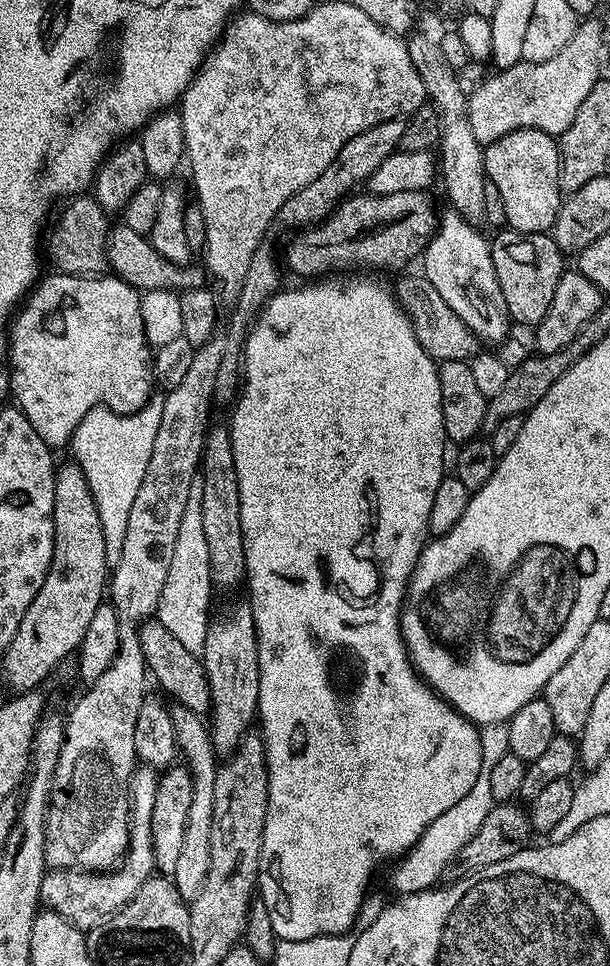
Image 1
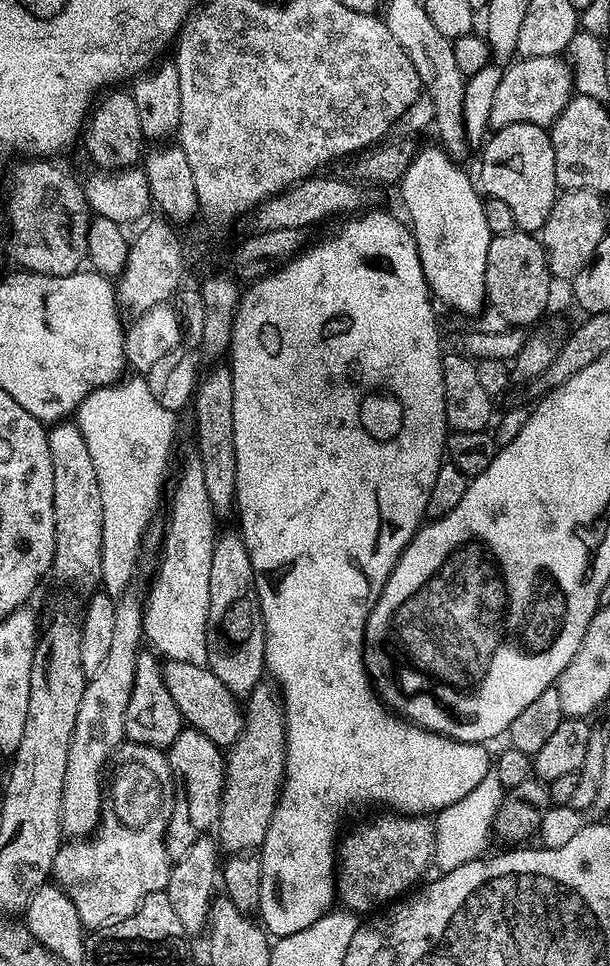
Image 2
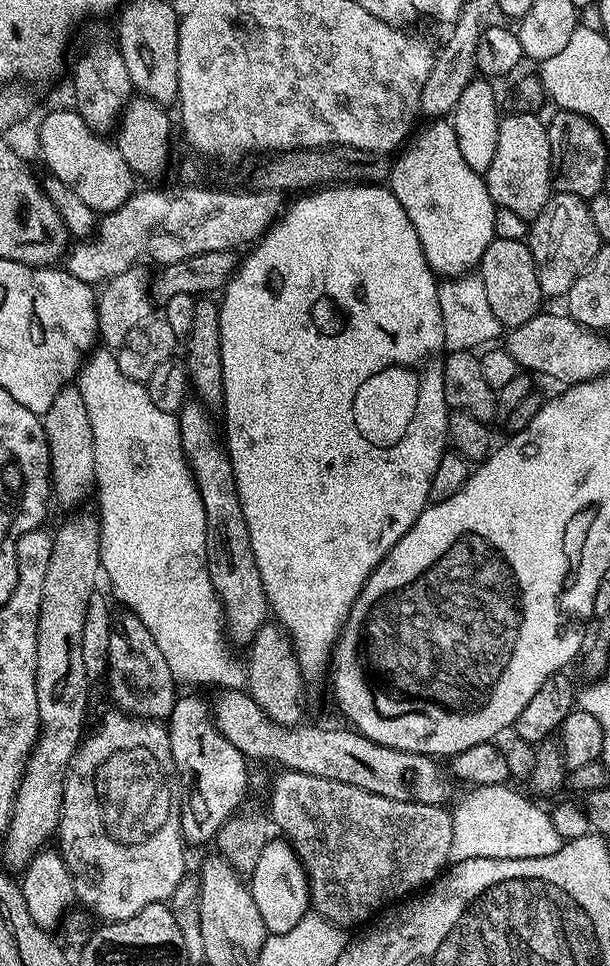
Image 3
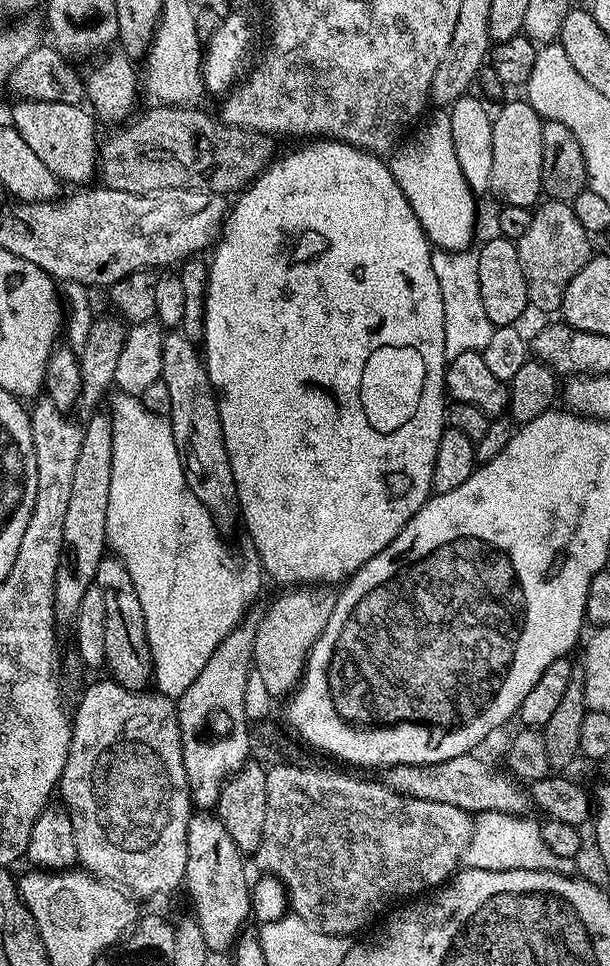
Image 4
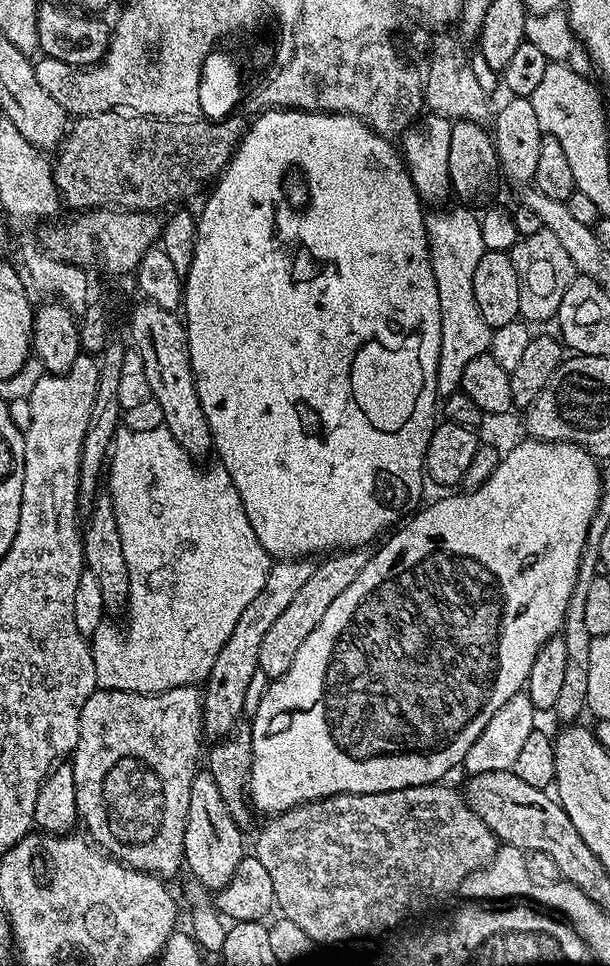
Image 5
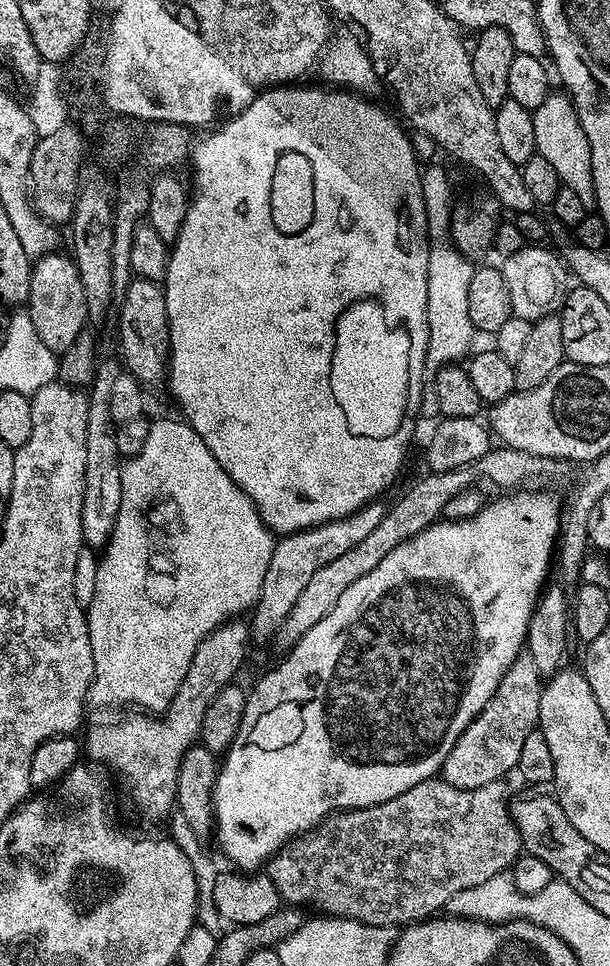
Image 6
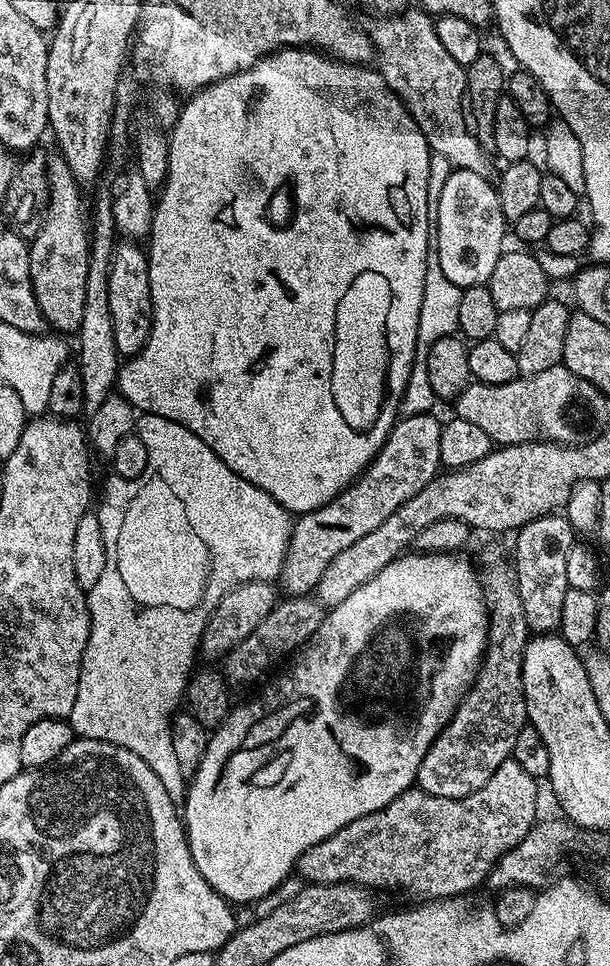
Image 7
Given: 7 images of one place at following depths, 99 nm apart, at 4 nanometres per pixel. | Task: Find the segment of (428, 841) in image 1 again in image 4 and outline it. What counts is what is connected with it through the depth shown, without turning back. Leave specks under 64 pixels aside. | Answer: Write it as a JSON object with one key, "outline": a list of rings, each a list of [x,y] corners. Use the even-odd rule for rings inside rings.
{"outline":[[[482,812],[475,817],[472,826],[470,846],[466,846],[463,867],[481,868],[482,870],[542,870],[550,872],[559,869],[562,860],[548,848],[543,840],[541,825],[527,820],[529,817],[515,812]]]}

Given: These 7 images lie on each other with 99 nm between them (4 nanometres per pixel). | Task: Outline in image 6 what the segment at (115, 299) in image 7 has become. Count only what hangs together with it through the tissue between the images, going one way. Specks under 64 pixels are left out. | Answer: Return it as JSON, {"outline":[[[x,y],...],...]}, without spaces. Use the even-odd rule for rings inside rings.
{"outline":[[[134,278],[125,296],[119,301],[120,352],[123,367],[131,372],[141,385],[148,386],[151,380],[165,379],[168,371],[168,319],[164,289],[155,280]]]}

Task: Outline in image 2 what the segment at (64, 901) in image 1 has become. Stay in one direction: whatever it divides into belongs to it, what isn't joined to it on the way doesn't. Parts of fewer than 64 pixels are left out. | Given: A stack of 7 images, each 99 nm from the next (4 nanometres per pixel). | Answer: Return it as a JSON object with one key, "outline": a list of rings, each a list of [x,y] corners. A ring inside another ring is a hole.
{"outline":[[[121,743],[110,760],[110,776],[112,785],[106,788],[106,807],[102,819],[95,832],[87,838],[72,838],[61,843],[58,854],[52,863],[51,879],[59,884],[74,902],[74,910],[78,910],[78,918],[85,929],[105,928],[114,922],[122,922],[122,918],[130,918],[134,910],[144,901],[146,896],[165,891],[168,887],[172,861],[168,858],[166,842],[166,826],[176,804],[177,781],[168,765],[167,755],[161,749],[146,744]]]}

